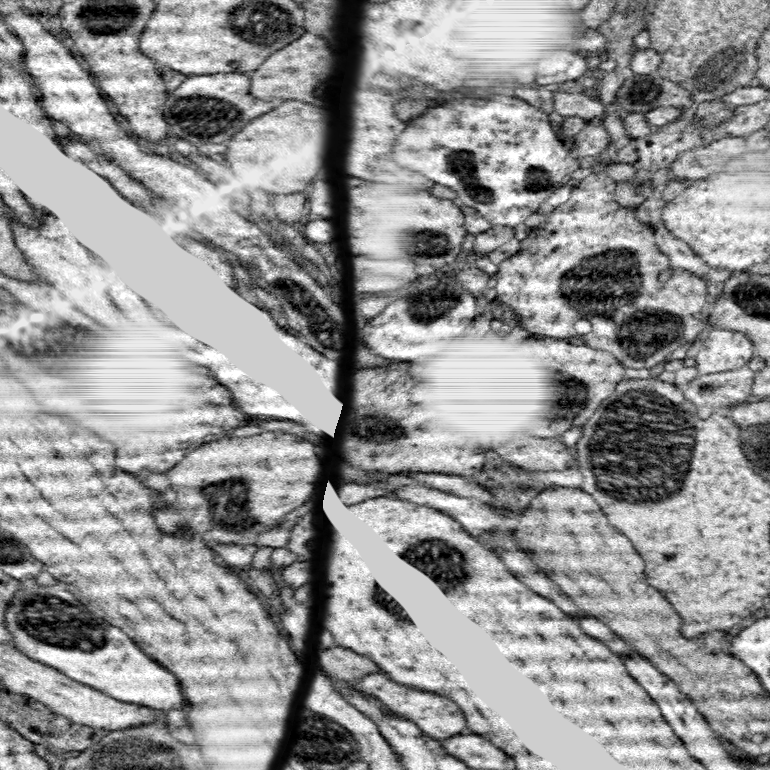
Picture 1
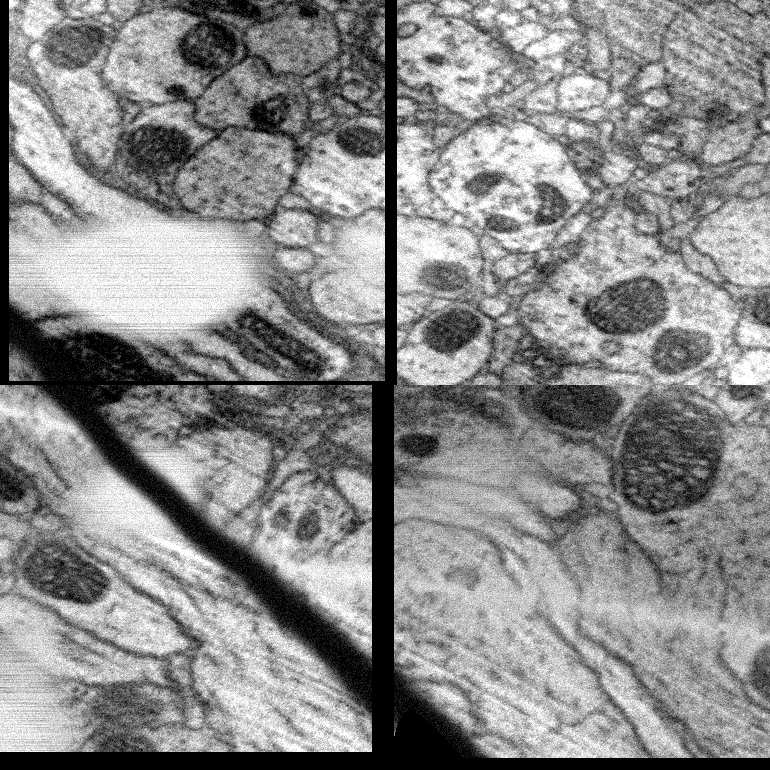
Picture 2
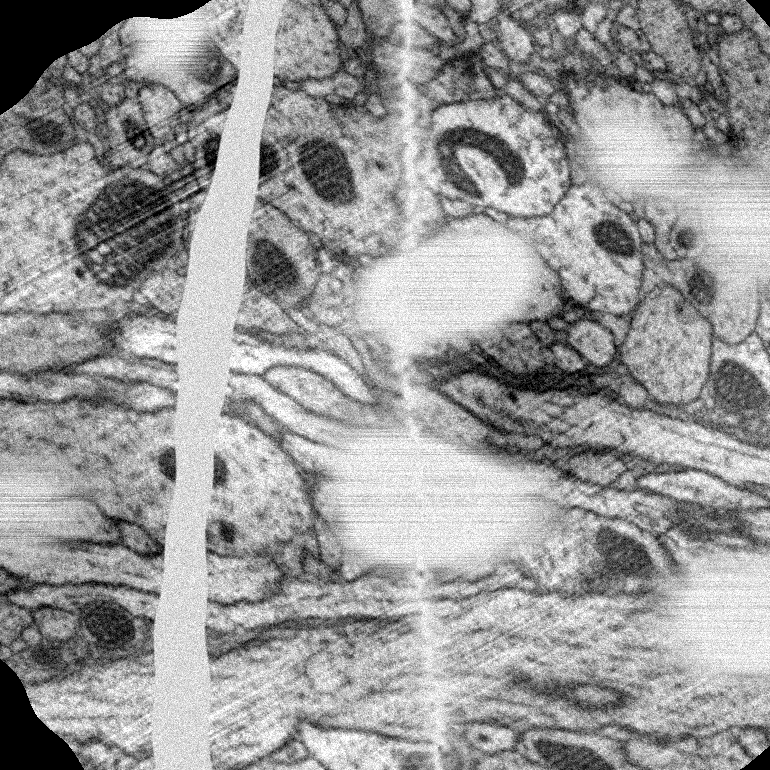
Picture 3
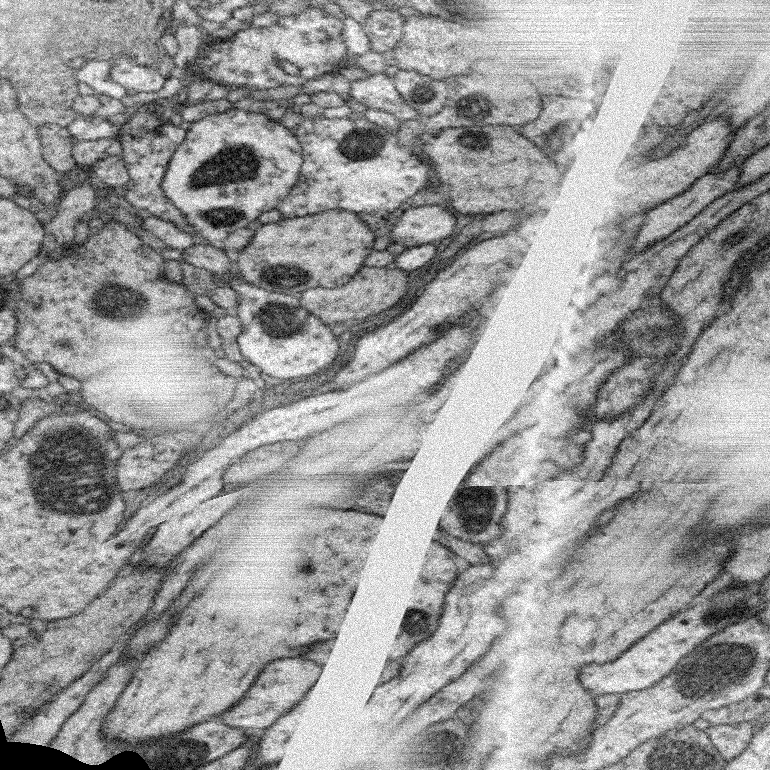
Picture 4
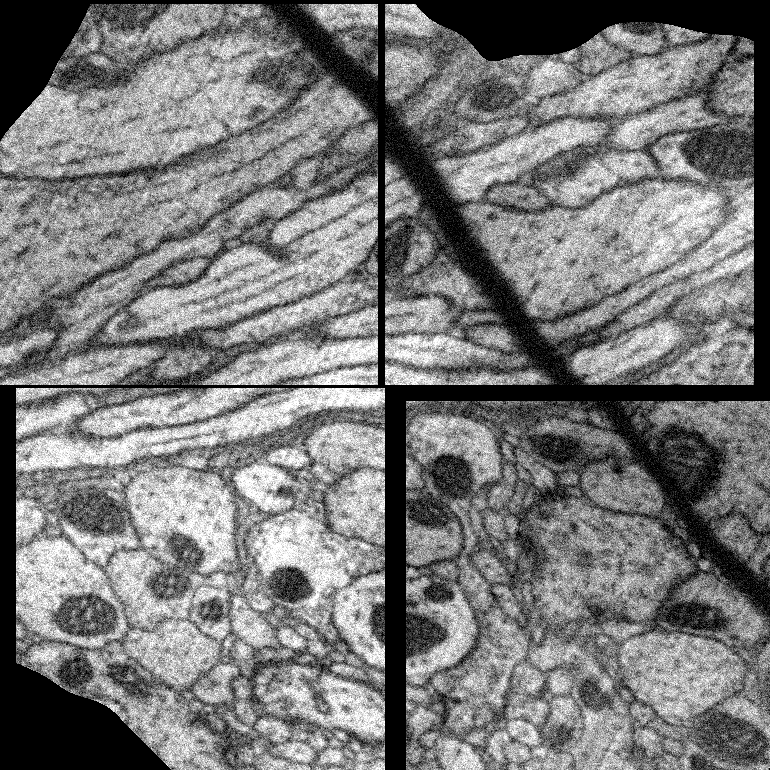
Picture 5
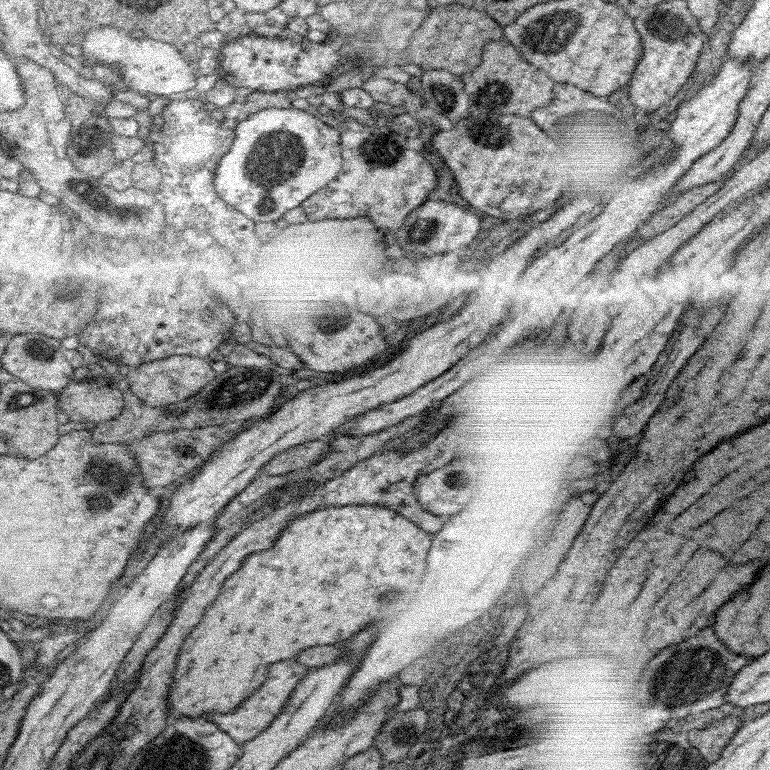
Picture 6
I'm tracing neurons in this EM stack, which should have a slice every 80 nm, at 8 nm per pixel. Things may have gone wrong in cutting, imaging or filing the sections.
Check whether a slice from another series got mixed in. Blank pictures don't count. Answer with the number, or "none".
none

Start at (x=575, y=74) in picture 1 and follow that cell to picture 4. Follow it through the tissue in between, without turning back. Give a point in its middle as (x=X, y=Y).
(x=132, y=77)

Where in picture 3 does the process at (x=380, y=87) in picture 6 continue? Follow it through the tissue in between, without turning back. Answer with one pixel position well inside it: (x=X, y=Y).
(x=661, y=215)

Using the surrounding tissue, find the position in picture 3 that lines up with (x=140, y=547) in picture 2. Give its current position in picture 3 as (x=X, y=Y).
(x=415, y=712)

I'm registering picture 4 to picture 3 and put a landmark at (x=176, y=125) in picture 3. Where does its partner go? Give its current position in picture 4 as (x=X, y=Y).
(x=14, y=363)

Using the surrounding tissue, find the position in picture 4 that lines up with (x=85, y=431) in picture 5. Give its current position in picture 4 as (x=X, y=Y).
(x=645, y=200)

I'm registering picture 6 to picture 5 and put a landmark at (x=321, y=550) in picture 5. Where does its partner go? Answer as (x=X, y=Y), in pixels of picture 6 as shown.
(x=375, y=190)

